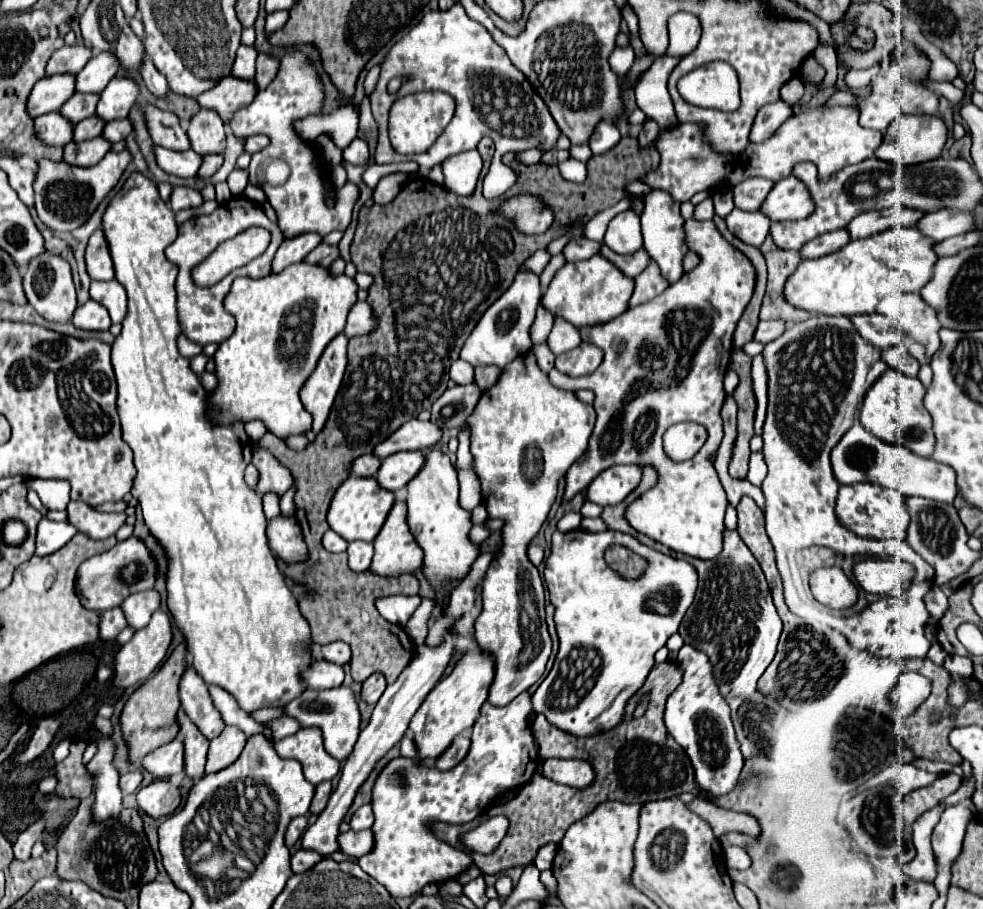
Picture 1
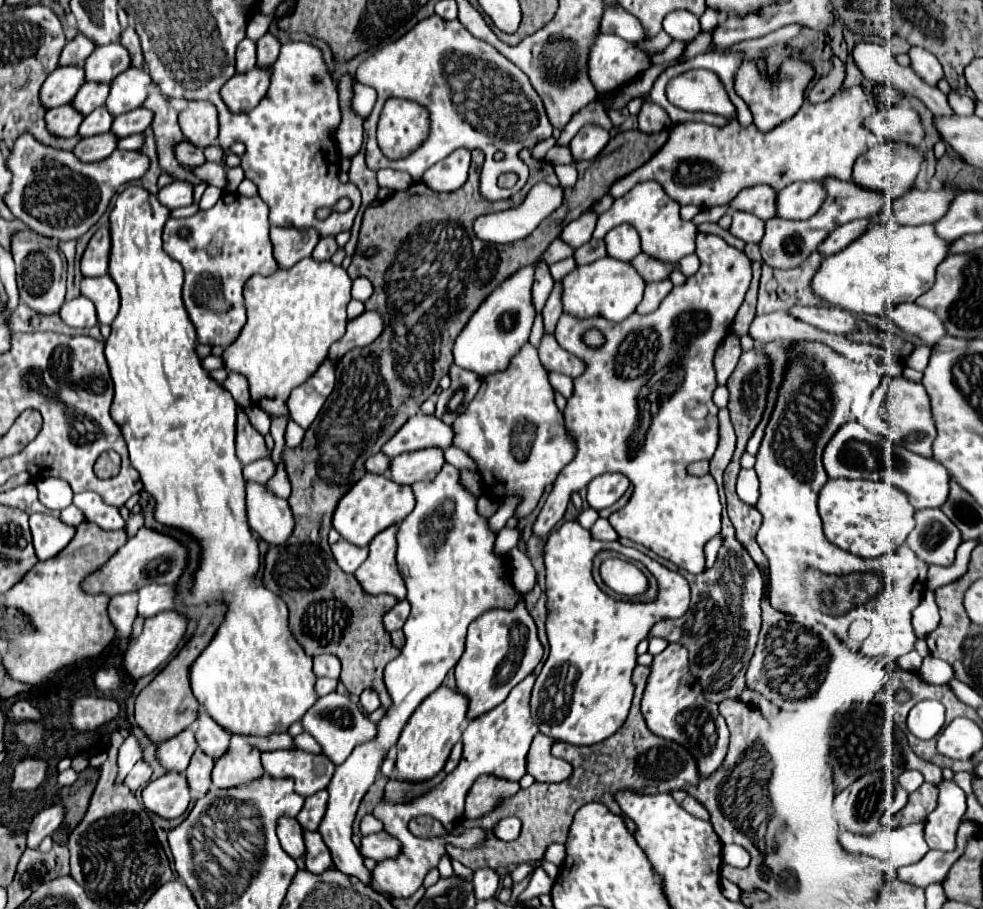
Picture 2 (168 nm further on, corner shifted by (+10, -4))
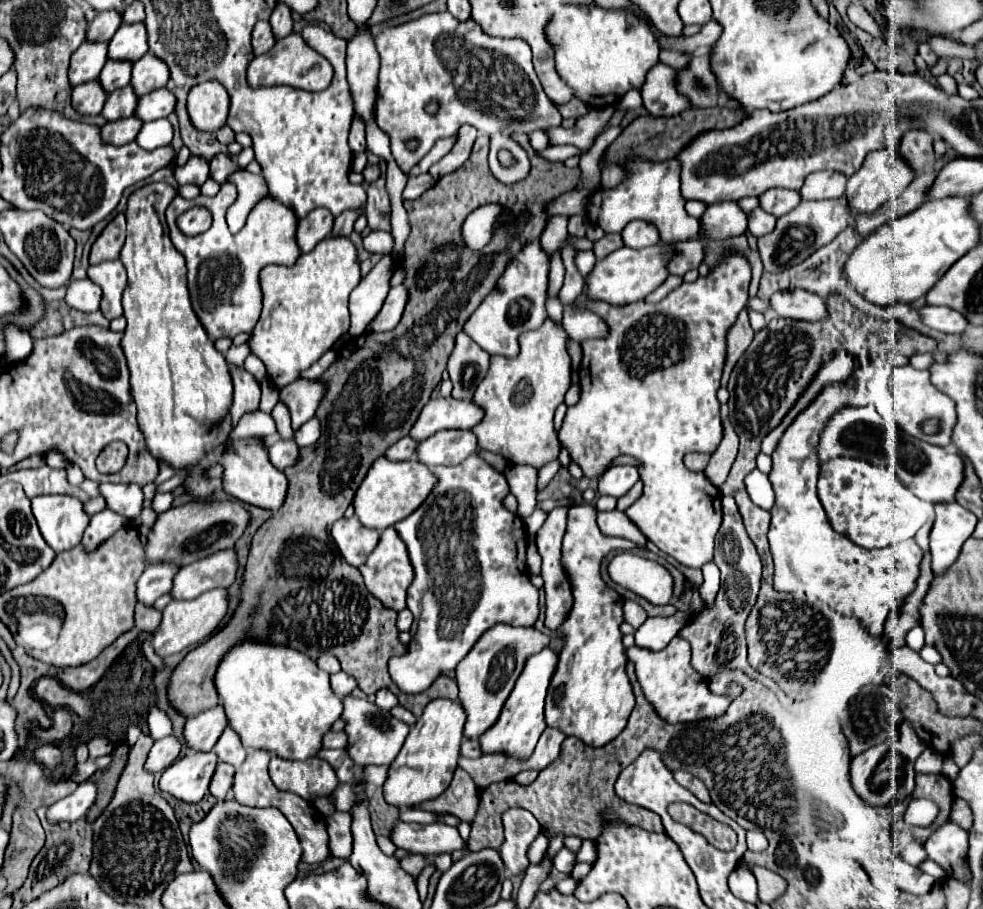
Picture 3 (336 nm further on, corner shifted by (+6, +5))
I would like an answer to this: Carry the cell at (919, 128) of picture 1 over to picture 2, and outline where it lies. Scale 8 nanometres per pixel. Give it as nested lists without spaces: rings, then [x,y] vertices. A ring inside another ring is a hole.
[[[878,142],[874,150],[868,150],[858,158],[858,162],[854,164],[852,178],[860,186],[884,192],[890,198],[898,198],[914,186],[914,180],[922,170],[922,164],[924,164],[924,156],[916,146],[904,142]]]

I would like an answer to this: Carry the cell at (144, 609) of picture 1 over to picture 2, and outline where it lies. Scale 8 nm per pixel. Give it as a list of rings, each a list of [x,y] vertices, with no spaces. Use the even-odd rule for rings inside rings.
[[[144,586],[138,590],[138,616],[148,618],[174,606],[174,586]]]

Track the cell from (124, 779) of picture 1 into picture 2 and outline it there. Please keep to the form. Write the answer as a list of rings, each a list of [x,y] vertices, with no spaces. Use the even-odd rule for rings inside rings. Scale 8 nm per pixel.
[[[140,760],[140,762],[130,770],[130,774],[126,776],[124,784],[126,784],[130,790],[138,790],[140,786],[148,784],[150,774],[152,774],[152,768],[150,768],[146,762],[142,762],[142,760]]]

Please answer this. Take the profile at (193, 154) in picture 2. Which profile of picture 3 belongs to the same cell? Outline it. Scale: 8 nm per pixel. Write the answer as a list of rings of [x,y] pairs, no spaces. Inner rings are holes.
[[[216,155],[214,159],[212,159],[212,165],[210,165],[210,177],[216,181],[216,183],[226,183],[228,181],[228,177],[232,175],[232,173],[236,173],[236,171],[240,171],[240,167],[228,157],[228,155]]]

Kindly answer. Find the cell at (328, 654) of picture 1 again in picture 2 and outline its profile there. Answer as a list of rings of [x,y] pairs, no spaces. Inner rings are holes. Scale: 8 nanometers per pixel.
[[[320,654],[314,656],[314,674],[338,678],[340,676],[340,660],[334,654]]]

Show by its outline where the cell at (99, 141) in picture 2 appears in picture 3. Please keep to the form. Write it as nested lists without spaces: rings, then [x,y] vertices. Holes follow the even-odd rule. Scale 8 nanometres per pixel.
[[[132,115],[132,117],[126,117],[126,119],[106,123],[102,127],[102,139],[106,143],[112,143],[112,145],[120,147],[120,145],[126,145],[126,143],[134,141],[140,129],[142,129],[142,119]]]

